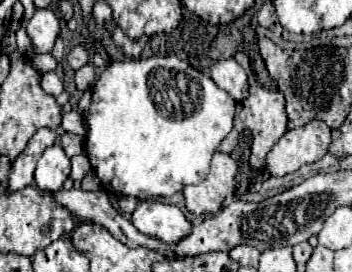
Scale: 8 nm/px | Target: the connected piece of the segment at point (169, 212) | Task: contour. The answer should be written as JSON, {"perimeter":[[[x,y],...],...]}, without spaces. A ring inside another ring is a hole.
{"perimeter":[[[141,200],[131,216],[131,224],[141,234],[159,238],[167,244],[175,244],[191,232],[191,224],[185,214],[177,206],[163,204],[159,200]]]}

